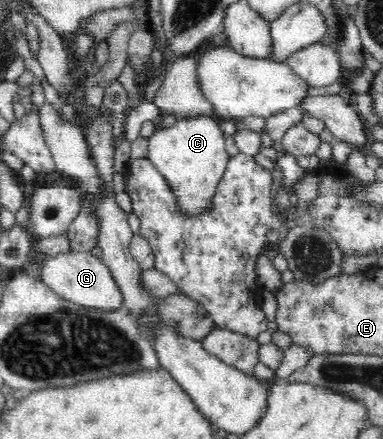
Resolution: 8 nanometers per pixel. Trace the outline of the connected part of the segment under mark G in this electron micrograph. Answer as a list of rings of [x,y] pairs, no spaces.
[[[33,235],[31,239],[30,260],[37,264],[37,277],[40,282],[50,288],[58,297],[87,308],[105,310],[116,309],[121,306],[121,293],[110,277],[108,268],[100,258],[91,252],[81,252],[70,249],[68,252],[48,254],[38,249],[40,237]]]

